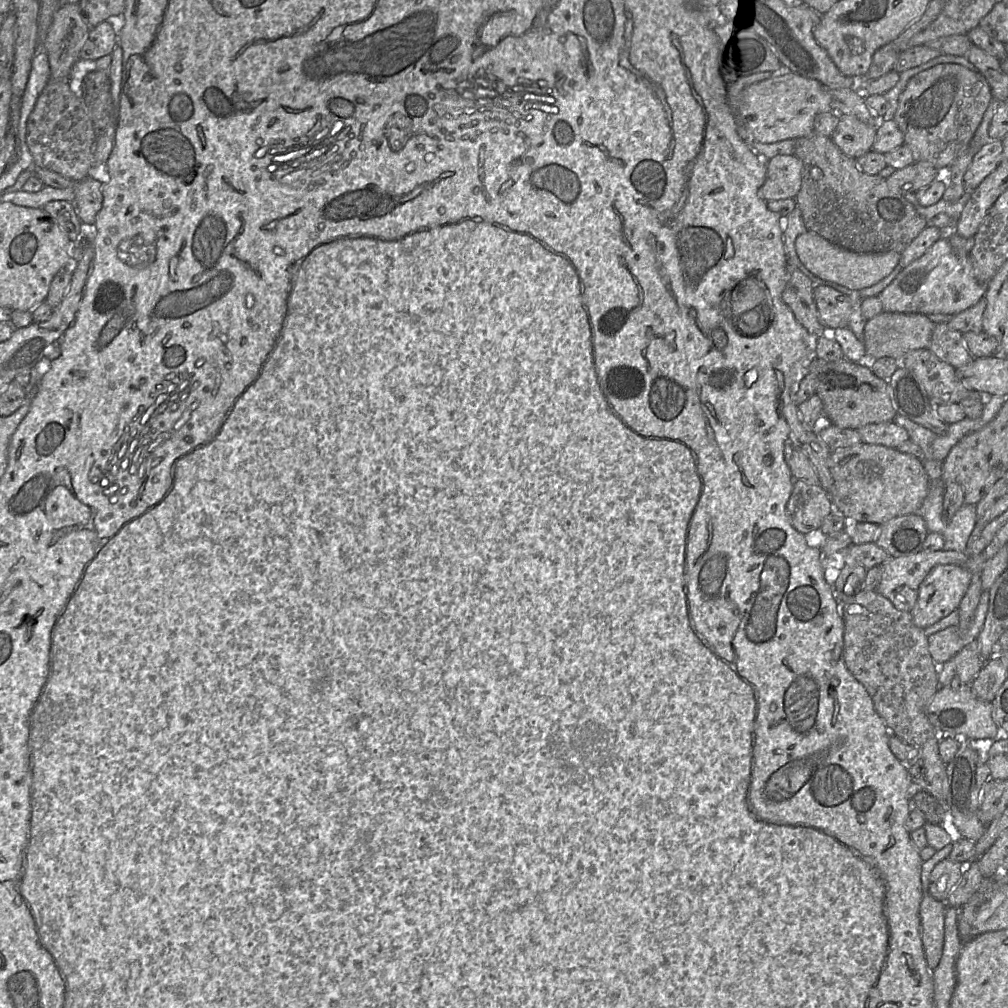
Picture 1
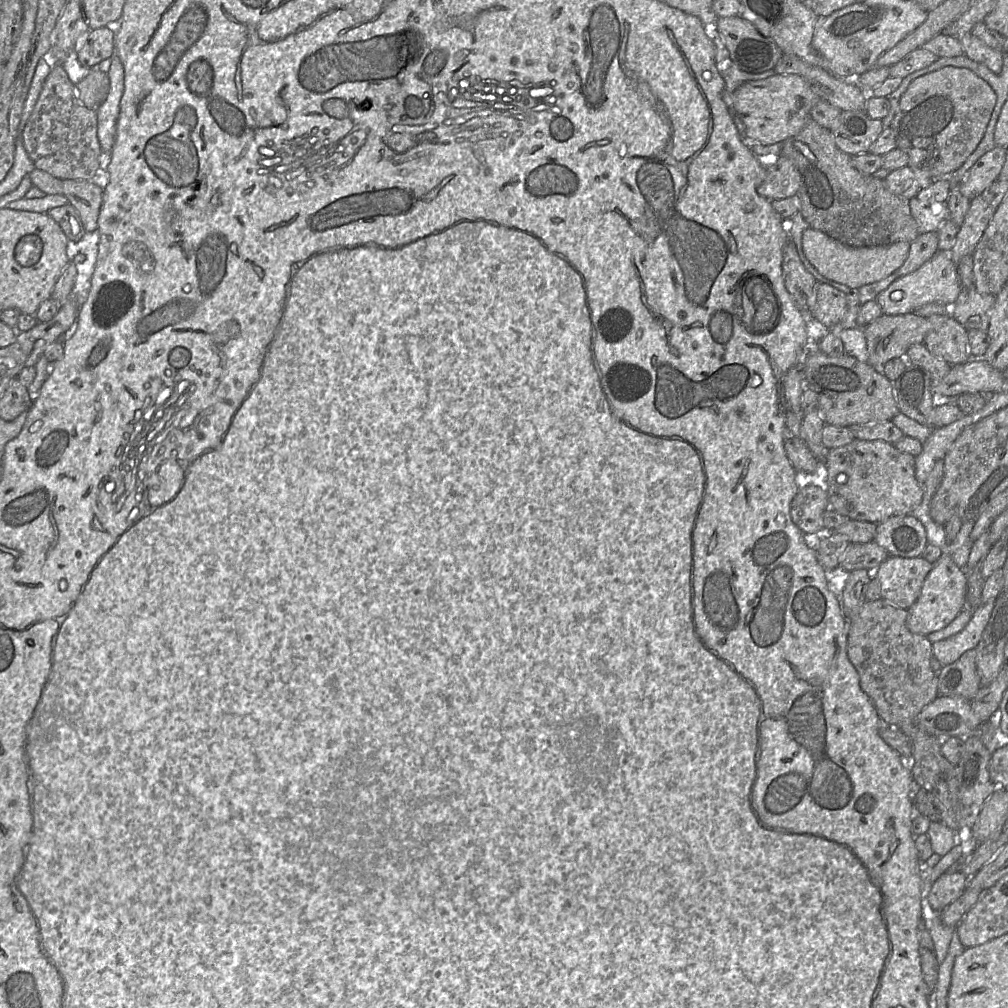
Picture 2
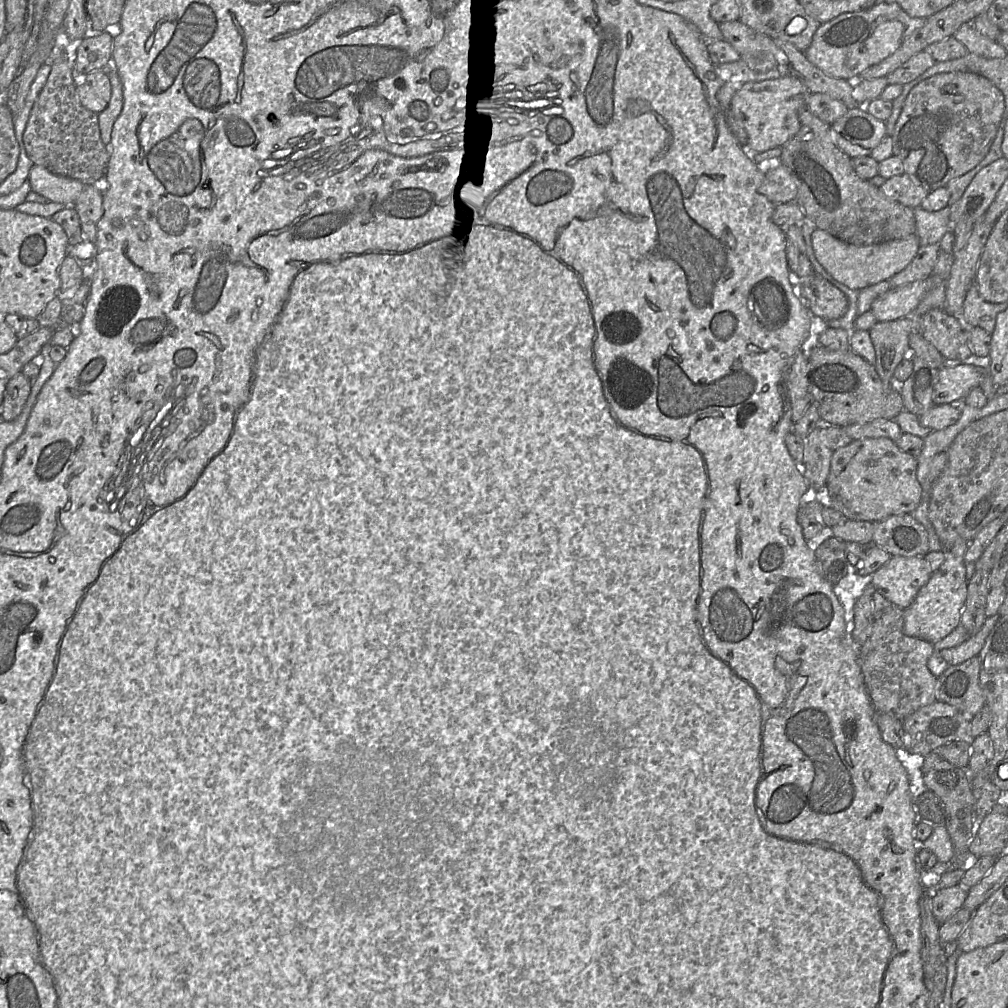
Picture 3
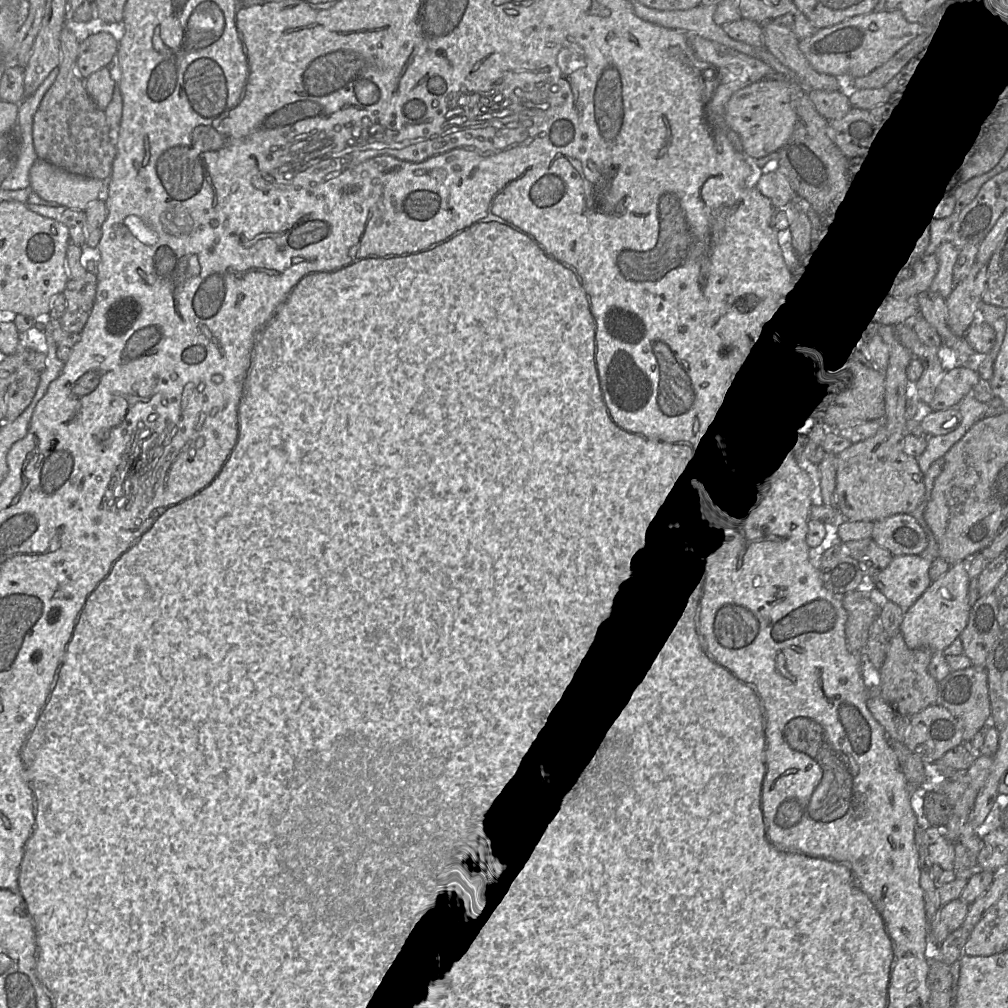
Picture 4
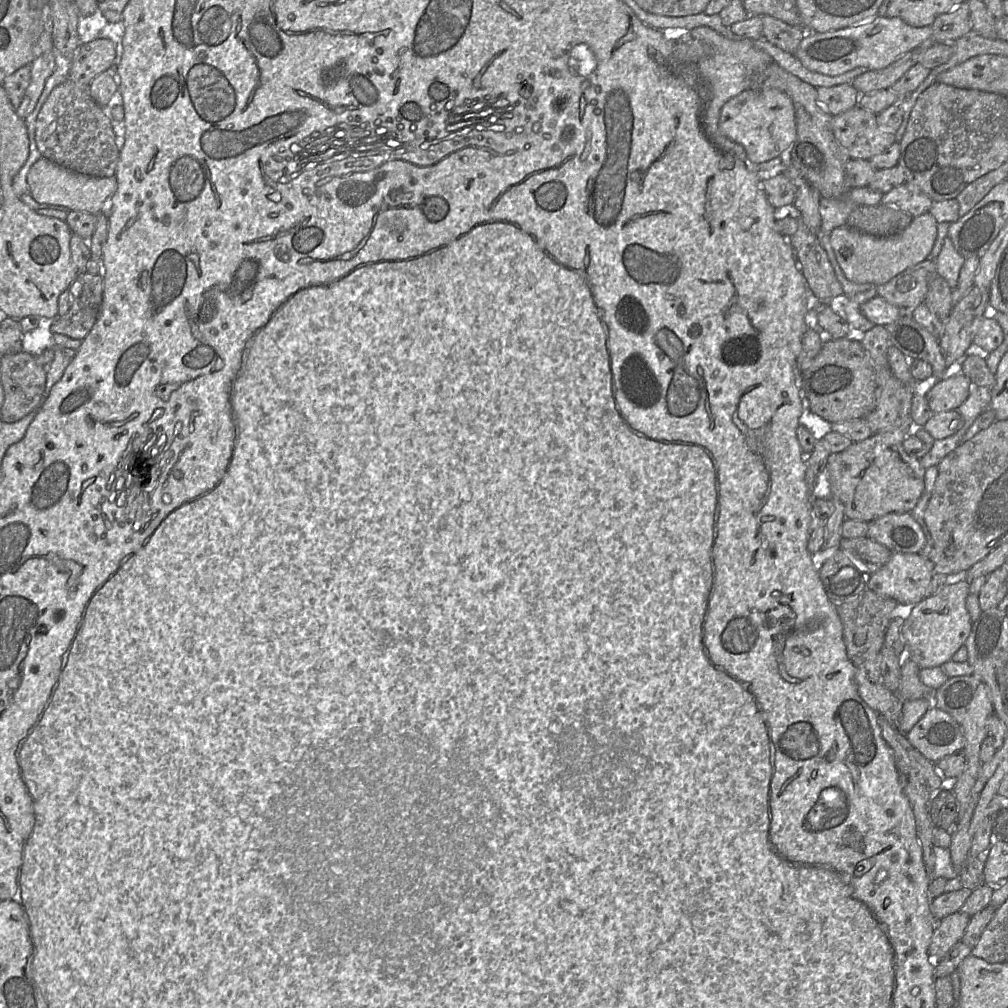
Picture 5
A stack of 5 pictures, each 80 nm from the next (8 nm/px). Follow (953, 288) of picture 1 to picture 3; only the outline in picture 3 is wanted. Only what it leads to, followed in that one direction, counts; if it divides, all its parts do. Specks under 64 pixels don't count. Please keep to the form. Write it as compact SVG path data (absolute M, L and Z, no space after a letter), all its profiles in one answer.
M933 276L890 288L872 303L871 311L878 321L893 321L912 316L928 290L934 285Z

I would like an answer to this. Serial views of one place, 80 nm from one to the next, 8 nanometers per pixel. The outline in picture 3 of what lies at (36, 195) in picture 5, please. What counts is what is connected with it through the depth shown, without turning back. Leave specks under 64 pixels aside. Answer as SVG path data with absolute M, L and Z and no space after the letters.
M33 165L29 175L31 190L40 194L48 202L73 206L85 188L79 180L57 175L40 165Z

